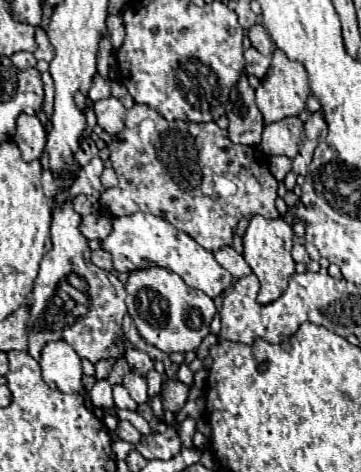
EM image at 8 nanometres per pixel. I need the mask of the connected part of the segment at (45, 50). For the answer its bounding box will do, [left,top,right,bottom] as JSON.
[34,27,54,61]

